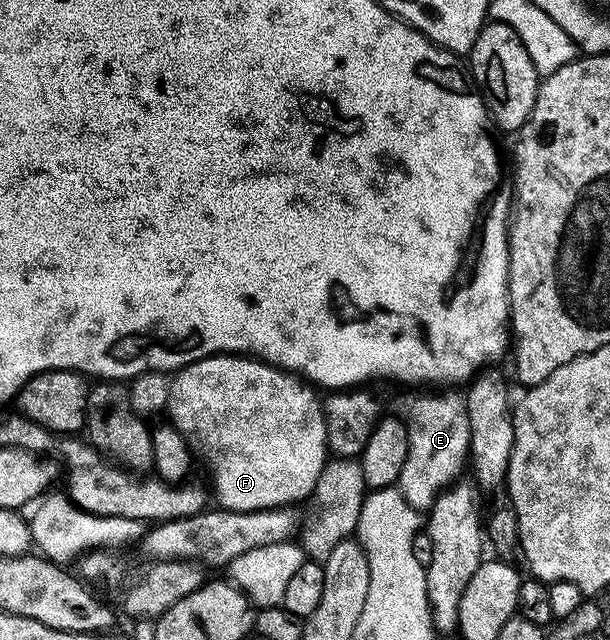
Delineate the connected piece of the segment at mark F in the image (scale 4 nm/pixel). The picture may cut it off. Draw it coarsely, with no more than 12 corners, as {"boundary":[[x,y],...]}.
{"boundary":[[234,353],[167,416],[225,510],[295,506],[330,454],[311,384]]}

